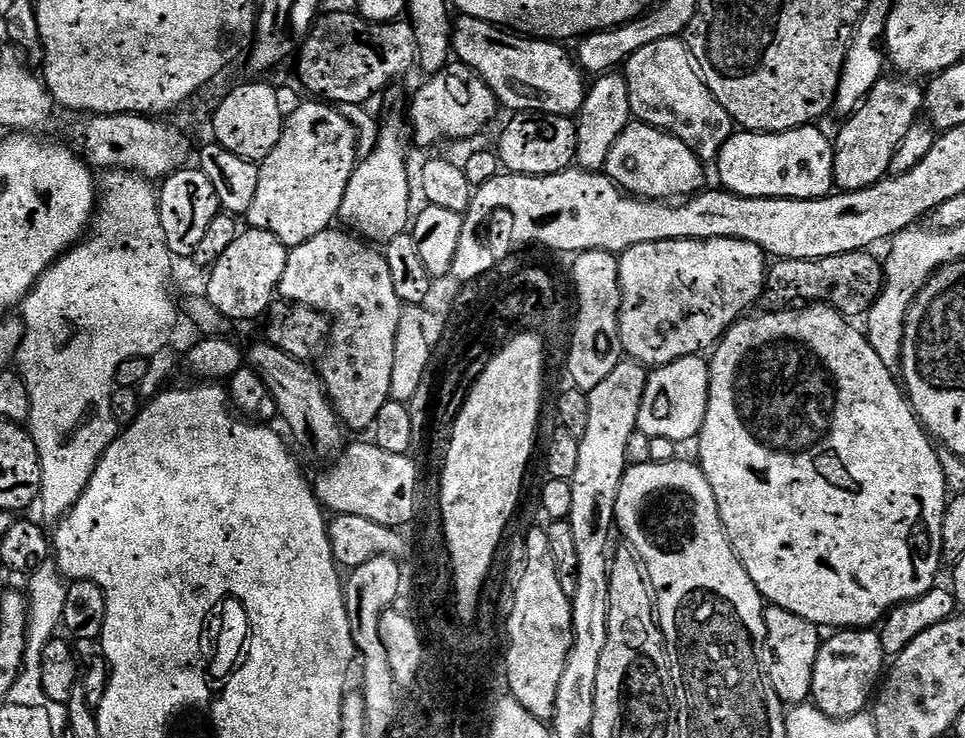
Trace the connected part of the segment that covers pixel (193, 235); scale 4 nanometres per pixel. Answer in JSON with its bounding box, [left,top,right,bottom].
[158,166,222,258]

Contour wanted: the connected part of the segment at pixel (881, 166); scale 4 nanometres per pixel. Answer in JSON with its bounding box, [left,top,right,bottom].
[834,78,924,192]

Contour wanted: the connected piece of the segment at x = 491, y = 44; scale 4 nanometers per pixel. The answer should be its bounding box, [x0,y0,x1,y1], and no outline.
[452,15,586,117]

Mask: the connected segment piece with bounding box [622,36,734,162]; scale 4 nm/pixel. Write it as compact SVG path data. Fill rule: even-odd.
M662 38L662 42L642 46L638 54L624 61L622 75L630 90L630 110L637 121L676 136L703 162L719 157L722 146L733 134L734 121L701 78L687 39Z

